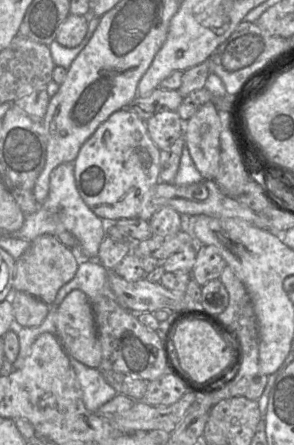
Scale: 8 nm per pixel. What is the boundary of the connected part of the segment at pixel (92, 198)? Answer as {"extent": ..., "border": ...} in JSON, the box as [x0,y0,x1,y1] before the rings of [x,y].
{"extent":[73,109,161,224],"border":[[[128,109],[115,111],[84,142],[73,161],[81,198],[106,224],[137,217],[144,195],[158,183],[161,150],[150,138],[146,121]]]}

